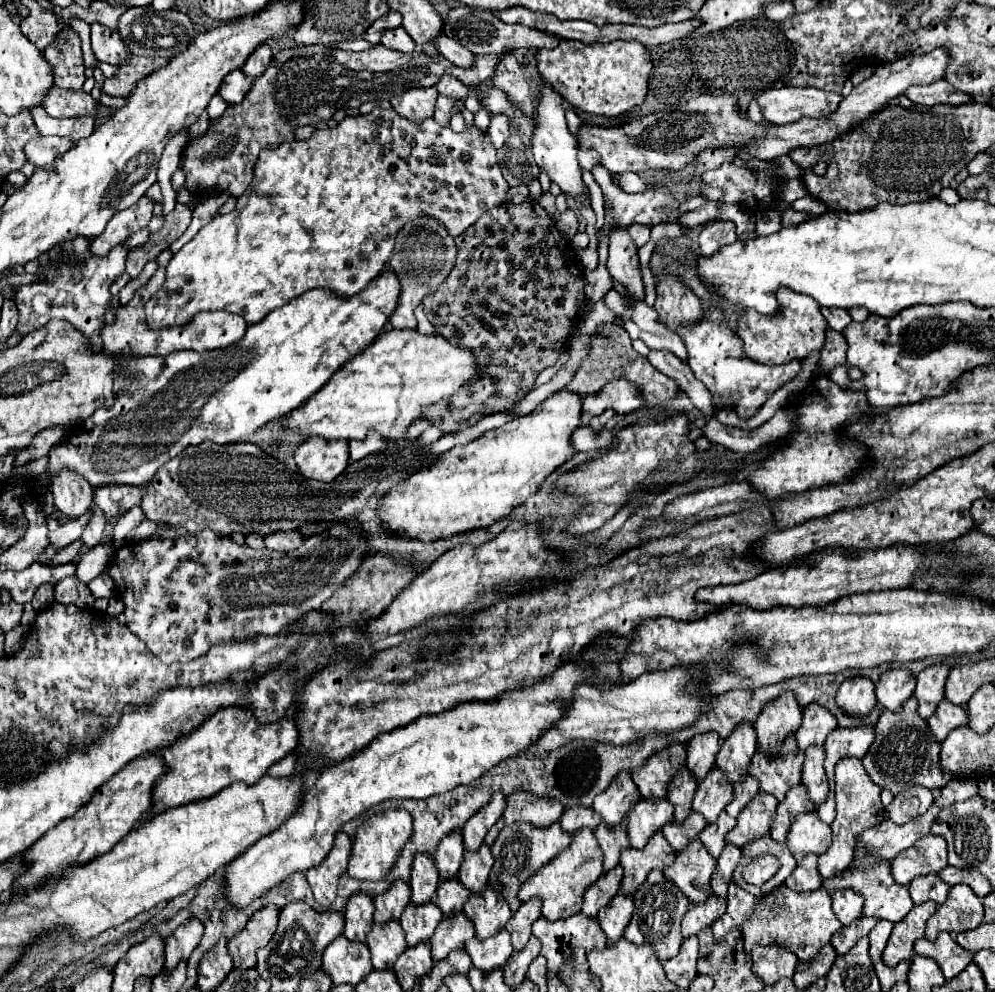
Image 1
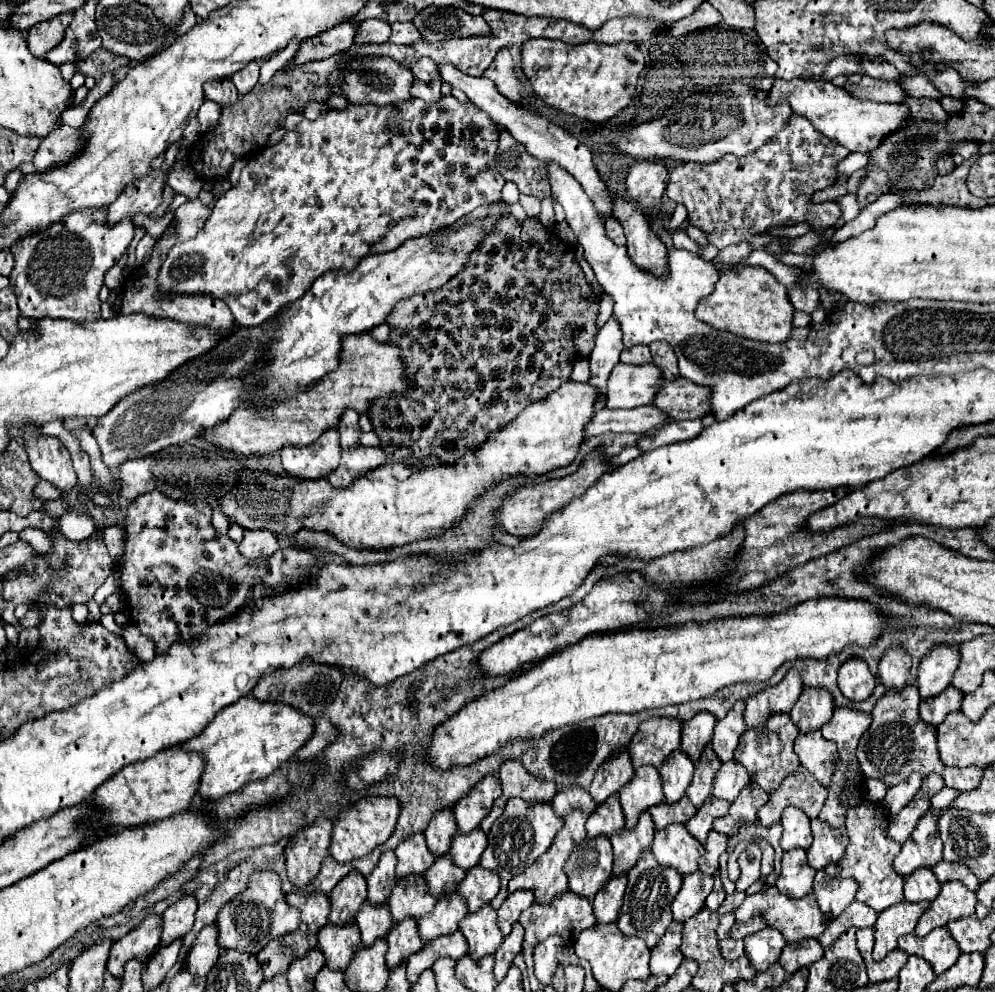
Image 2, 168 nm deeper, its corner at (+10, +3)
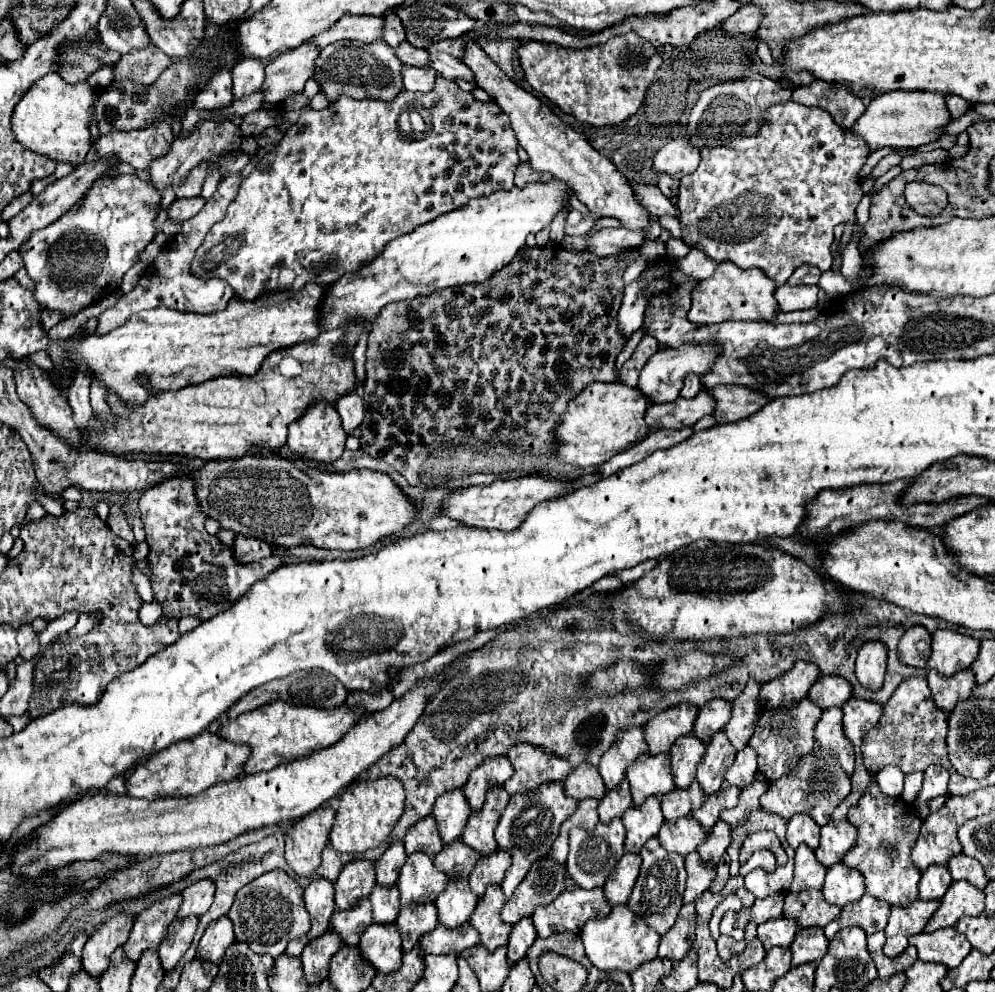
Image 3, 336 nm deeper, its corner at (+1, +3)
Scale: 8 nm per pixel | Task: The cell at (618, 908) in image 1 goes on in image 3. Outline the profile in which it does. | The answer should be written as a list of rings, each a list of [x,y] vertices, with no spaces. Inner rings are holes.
[[[623,854],[623,858],[617,862],[617,868],[613,868],[613,876],[609,876],[609,880],[603,886],[609,906],[627,904],[631,890],[635,886],[635,880],[639,876],[639,868],[641,868],[639,854],[637,856]]]

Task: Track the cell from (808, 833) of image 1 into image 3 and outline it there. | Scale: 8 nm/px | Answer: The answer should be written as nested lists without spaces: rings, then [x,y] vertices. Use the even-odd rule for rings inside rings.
[[[795,814],[787,822],[787,842],[791,848],[797,848],[799,844],[807,844],[809,848],[817,848],[819,844],[819,826],[813,822],[807,814]]]

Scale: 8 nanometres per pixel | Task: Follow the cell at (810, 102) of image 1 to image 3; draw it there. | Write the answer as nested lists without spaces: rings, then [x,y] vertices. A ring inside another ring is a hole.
[[[893,90],[885,92],[883,96],[877,96],[871,100],[867,110],[861,114],[861,118],[847,128],[849,134],[861,138],[867,142],[869,150],[879,148],[901,148],[901,146],[923,146],[939,138],[939,130],[951,122],[951,114],[945,108],[943,96],[937,92],[905,92],[905,90]]]

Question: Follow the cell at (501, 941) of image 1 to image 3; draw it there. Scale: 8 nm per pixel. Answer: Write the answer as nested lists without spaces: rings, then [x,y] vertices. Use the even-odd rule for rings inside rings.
[[[489,888],[489,892],[485,892],[485,900],[479,900],[469,920],[469,924],[481,936],[481,946],[485,946],[489,952],[497,950],[499,946],[507,946],[507,938],[511,934],[511,926],[501,920],[505,900],[507,898],[501,888]]]

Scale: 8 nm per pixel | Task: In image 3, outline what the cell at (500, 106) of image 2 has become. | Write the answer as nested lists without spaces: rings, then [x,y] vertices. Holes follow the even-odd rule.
[[[443,52],[429,54],[429,66],[435,68],[447,80],[465,80],[465,82],[473,82],[475,84],[473,72],[461,60],[453,58],[449,54],[443,54]]]

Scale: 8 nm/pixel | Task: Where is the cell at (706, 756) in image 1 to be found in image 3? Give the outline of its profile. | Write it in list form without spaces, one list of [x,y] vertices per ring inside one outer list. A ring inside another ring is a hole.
[[[711,700],[711,704],[705,704],[705,708],[699,710],[693,734],[699,740],[707,740],[729,722],[729,716],[731,716],[731,704],[725,704],[725,700]]]

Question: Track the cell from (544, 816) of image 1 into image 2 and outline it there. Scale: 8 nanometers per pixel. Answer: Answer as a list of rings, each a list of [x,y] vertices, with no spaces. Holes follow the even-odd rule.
[[[504,760],[504,764],[498,770],[500,782],[502,782],[502,796],[496,800],[496,804],[492,806],[492,812],[482,820],[480,828],[488,834],[492,822],[502,814],[508,798],[518,796],[522,800],[528,802],[550,802],[556,794],[556,784],[552,782],[544,782],[536,776],[532,776],[522,764],[520,760]]]

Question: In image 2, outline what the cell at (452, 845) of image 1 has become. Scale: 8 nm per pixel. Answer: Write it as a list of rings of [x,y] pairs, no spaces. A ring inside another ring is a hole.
[[[444,808],[444,812],[438,812],[432,816],[432,824],[428,824],[424,836],[426,846],[434,856],[444,856],[450,850],[452,836],[458,832],[456,820],[452,816],[452,808]]]

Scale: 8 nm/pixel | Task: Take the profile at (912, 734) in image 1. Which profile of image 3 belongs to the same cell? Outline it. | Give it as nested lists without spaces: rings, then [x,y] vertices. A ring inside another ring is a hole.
[[[925,678],[903,680],[889,702],[883,706],[883,716],[877,726],[887,726],[885,730],[877,730],[887,734],[865,740],[861,748],[863,762],[871,774],[889,764],[899,766],[903,774],[925,770],[931,764],[941,764],[947,770],[951,768],[947,758],[947,714],[935,706]]]

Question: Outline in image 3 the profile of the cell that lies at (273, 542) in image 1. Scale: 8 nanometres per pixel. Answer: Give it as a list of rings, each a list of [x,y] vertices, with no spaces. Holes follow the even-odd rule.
[[[235,536],[233,544],[235,556],[239,562],[257,562],[263,558],[269,558],[273,554],[273,546],[257,538],[245,538],[245,536]]]

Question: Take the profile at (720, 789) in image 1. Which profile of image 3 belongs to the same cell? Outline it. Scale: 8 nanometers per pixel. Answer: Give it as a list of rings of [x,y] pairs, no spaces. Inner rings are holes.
[[[717,732],[717,736],[713,736],[713,740],[709,742],[705,758],[697,768],[697,780],[705,794],[715,794],[721,788],[723,776],[733,764],[733,760],[735,750],[731,748],[727,736],[723,732]]]

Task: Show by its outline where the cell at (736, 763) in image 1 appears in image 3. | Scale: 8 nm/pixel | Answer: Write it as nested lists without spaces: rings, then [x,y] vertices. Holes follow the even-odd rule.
[[[749,680],[745,692],[733,702],[731,718],[723,730],[735,750],[743,750],[747,746],[749,736],[755,732],[757,718],[759,718],[757,694],[759,694],[759,684],[755,680]]]

